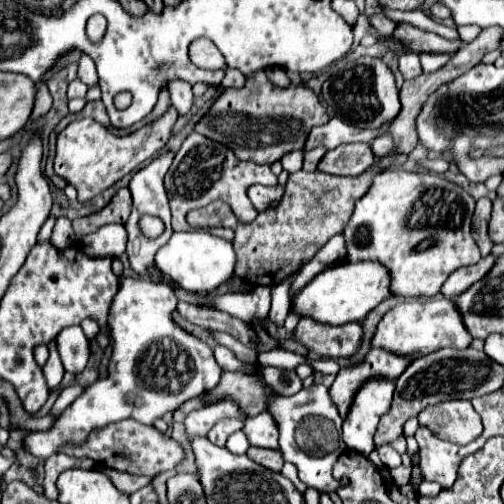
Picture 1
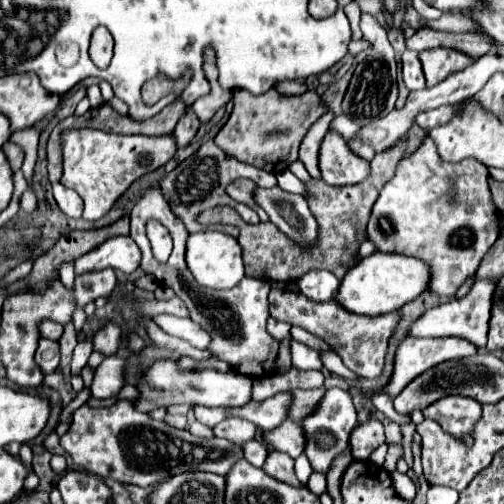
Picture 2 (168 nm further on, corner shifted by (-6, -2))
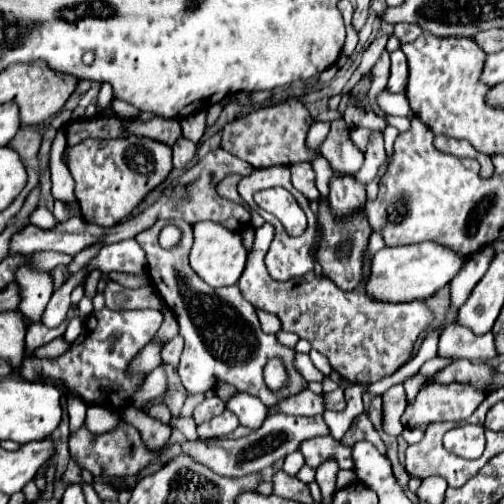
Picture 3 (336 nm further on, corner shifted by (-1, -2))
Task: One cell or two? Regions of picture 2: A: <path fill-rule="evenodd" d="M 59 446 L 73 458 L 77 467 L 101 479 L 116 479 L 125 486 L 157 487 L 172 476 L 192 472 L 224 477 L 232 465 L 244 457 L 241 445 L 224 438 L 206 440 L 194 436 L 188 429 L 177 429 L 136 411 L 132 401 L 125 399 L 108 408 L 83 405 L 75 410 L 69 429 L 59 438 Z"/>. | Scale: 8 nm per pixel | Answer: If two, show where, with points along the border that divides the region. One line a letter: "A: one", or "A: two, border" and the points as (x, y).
A: one

